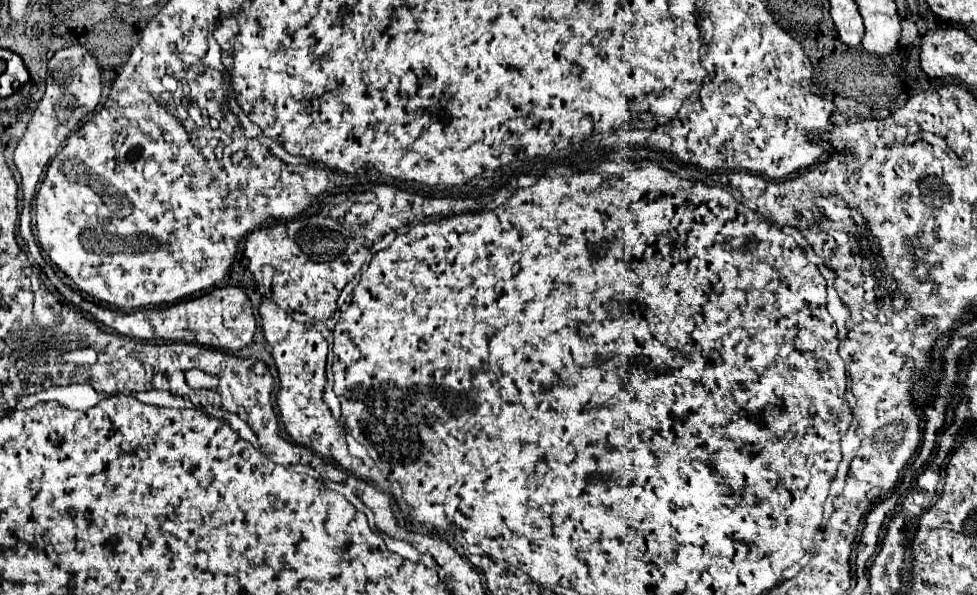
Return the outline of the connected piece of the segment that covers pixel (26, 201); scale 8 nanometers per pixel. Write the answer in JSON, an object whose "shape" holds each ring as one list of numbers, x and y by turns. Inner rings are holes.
{"shape":[[72,45,66,49,60,49,54,53,54,57,48,63,48,79,46,79,46,93,42,97,42,101,38,103,28,129,24,133,24,137,20,139,16,151,14,151,14,165,22,175,22,213,20,213,20,237,26,241,30,255,36,259,36,263,42,267,42,271,46,273,46,277,50,279,50,283,58,289,58,293,68,299,70,303,78,305,82,311,90,313,94,319,98,317,98,305,92,301,86,301,80,297,80,293,72,291,66,283,62,283,62,279,54,273,54,269,46,263,46,259,42,257,42,249,36,243,34,235,32,235,32,225,30,225,30,205,32,199,38,191,38,181,40,175,46,167,46,163,52,159,52,155,58,153,58,149,62,147,62,143,76,131,80,119,84,119,86,115,90,115,98,101,100,101,100,93,102,93,102,83,100,83,100,69,96,59,82,47,82,45]]}

